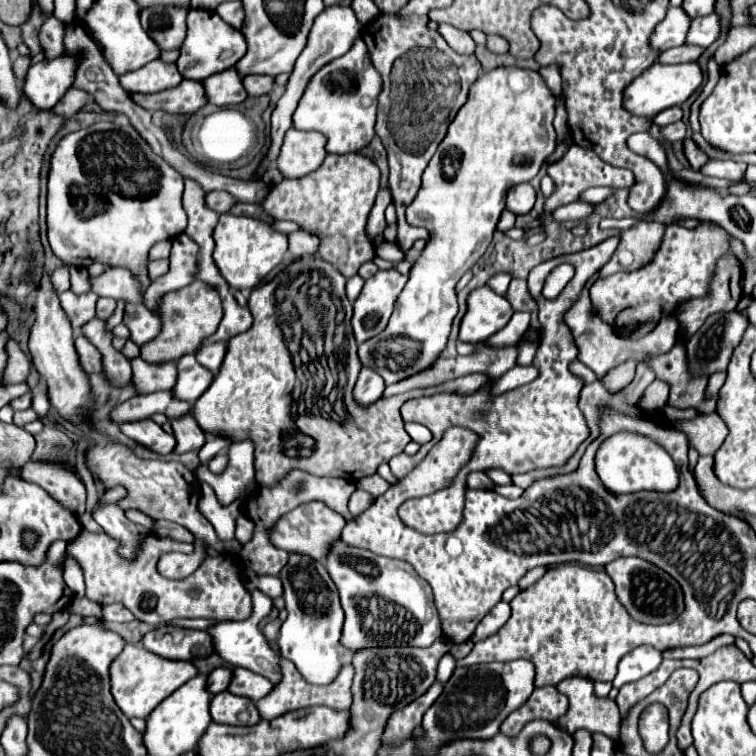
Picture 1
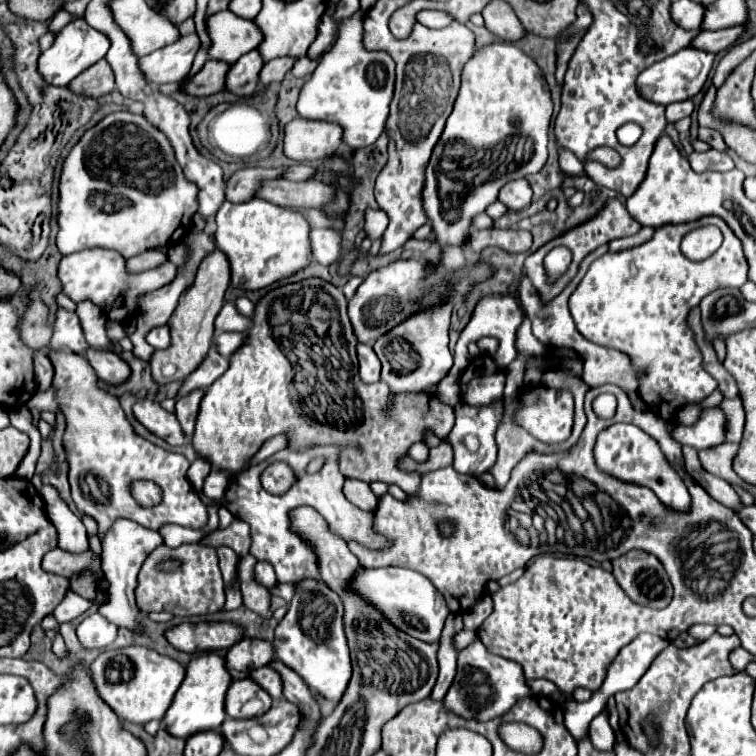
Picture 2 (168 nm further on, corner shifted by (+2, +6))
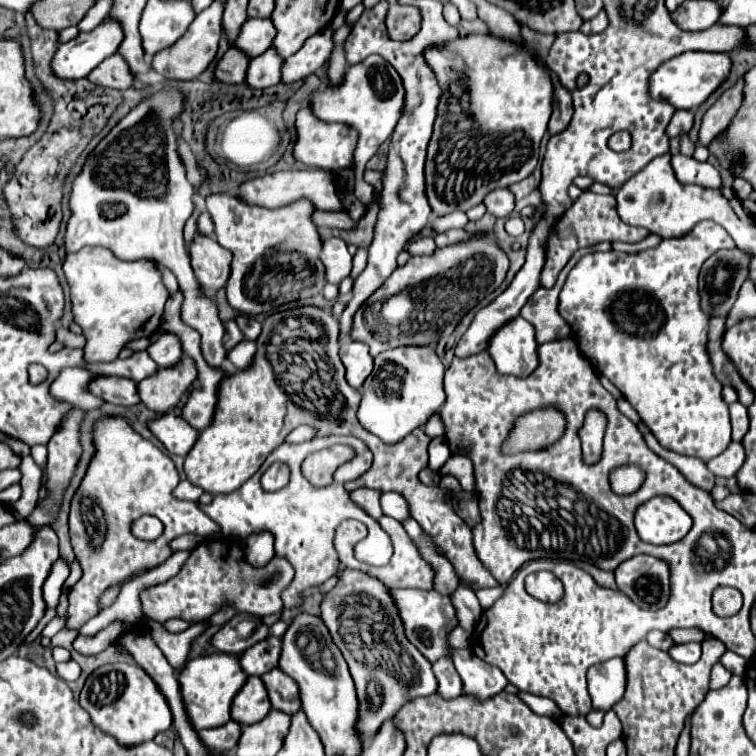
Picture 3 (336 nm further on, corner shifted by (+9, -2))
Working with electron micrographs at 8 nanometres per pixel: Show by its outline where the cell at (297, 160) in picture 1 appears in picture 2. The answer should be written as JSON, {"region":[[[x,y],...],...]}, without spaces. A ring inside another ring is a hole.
{"region":[[[297,118],[285,126],[285,156],[315,162],[335,154],[343,144],[343,128],[335,122]]]}

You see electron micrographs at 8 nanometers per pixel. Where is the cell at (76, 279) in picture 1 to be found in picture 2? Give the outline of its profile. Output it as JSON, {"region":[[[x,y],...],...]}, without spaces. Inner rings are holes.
{"region":[[[91,302],[77,304],[77,316],[81,320],[81,326],[83,326],[87,342],[93,348],[109,348],[109,338],[105,334],[107,316]]]}

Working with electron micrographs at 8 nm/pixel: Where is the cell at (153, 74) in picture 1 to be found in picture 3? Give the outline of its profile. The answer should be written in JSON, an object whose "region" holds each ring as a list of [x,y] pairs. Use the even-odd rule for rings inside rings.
{"region":[[[212,2],[212,6],[208,6],[204,12],[200,12],[194,18],[194,22],[184,32],[184,38],[180,38],[180,42],[176,42],[170,48],[164,48],[158,54],[154,54],[152,68],[158,74],[162,74],[166,80],[194,80],[198,74],[202,74],[208,68],[208,64],[212,62],[212,58],[216,56],[216,50],[218,50],[222,10],[224,8],[222,8],[220,2]]]}

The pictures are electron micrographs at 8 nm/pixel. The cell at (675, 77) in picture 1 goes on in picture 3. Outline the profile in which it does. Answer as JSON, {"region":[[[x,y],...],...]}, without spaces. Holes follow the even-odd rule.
{"region":[[[684,52],[676,58],[664,62],[650,78],[648,94],[650,98],[664,100],[676,110],[696,110],[728,76],[730,56],[718,52]]]}

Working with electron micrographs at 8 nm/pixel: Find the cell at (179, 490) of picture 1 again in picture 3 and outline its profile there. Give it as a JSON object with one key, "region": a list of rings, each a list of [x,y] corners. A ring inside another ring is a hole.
{"region":[[[112,414],[100,416],[92,426],[92,442],[96,452],[70,502],[70,538],[84,572],[68,596],[68,628],[76,630],[98,614],[98,598],[106,588],[136,570],[162,564],[172,554],[168,548],[172,538],[182,534],[206,538],[218,530],[218,524],[212,522],[196,502],[172,496],[172,490],[180,482],[174,462],[152,442],[136,434],[124,418]],[[144,514],[156,516],[164,524],[162,536],[152,542],[140,540],[130,532],[132,522]]]}

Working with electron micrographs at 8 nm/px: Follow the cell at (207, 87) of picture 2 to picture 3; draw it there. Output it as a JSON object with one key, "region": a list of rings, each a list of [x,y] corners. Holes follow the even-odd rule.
{"region":[[[228,48],[228,52],[218,60],[214,68],[214,82],[218,84],[242,84],[246,76],[250,58],[238,48]]]}

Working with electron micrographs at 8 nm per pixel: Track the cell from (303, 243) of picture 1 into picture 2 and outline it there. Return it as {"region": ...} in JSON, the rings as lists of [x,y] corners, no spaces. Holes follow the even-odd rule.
{"region":[[[311,230],[313,258],[323,266],[337,264],[343,254],[341,240],[343,236],[339,230]]]}

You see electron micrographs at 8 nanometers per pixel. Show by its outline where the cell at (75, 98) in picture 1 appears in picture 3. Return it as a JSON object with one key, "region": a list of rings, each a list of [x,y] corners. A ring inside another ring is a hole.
{"region":[[[112,54],[100,66],[96,66],[96,70],[88,74],[88,80],[96,82],[96,86],[114,88],[114,90],[126,90],[128,86],[132,86],[132,74],[124,58],[118,54]]]}

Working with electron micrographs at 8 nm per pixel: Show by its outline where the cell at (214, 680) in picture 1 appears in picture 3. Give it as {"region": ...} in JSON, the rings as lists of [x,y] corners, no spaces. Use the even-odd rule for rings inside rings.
{"region":[[[268,636],[256,646],[242,652],[238,660],[242,670],[248,676],[260,676],[278,666],[278,654],[280,654],[280,640],[274,636]]]}

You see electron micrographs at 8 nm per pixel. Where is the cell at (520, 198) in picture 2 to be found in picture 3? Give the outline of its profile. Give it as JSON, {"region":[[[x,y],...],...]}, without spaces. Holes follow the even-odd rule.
{"region":[[[498,188],[498,190],[492,190],[486,198],[484,198],[484,204],[486,204],[486,210],[490,214],[494,214],[496,218],[508,218],[514,210],[514,194],[508,190],[508,188]]]}

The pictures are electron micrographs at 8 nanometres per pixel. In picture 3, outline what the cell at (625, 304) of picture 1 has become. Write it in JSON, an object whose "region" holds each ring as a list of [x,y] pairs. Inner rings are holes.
{"region":[[[704,220],[684,238],[662,240],[656,248],[638,254],[592,252],[568,274],[560,292],[560,314],[570,324],[578,346],[596,372],[604,374],[634,406],[656,440],[678,454],[696,456],[704,462],[722,454],[730,444],[728,404],[722,400],[722,384],[714,378],[706,352],[708,316],[700,308],[698,274],[716,250],[734,250],[730,234],[716,222]]]}

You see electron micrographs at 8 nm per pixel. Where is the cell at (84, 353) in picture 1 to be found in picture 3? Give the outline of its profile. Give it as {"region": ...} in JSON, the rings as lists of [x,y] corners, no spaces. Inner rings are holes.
{"region":[[[96,376],[90,382],[90,392],[106,402],[120,404],[120,406],[132,406],[140,402],[136,382],[130,378],[118,378],[118,376]]]}

